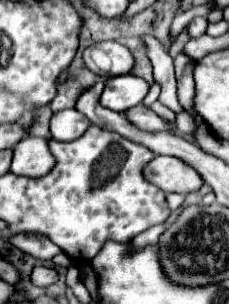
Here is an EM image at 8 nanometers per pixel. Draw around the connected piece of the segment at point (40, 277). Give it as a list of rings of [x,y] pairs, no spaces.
[[[35,265],[31,271],[31,283],[37,287],[49,287],[57,281],[57,271],[43,267],[43,265]]]

